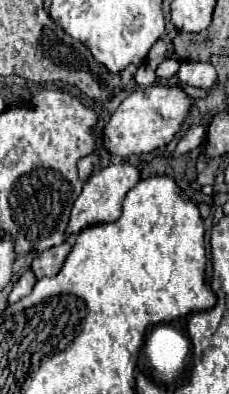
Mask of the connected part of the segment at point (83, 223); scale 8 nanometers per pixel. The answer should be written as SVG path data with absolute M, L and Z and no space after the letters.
M129 163L109 165L109 167L105 167L105 169L95 171L95 173L87 179L87 183L83 185L81 195L77 197L77 201L75 201L73 207L71 207L69 225L67 225L65 235L71 237L71 235L77 235L79 231L83 231L83 229L87 229L87 227L117 221L119 215L121 215L121 201L123 201L125 193L127 193L133 185L137 185L137 181L139 181L139 171L137 171L133 165L129 165Z

